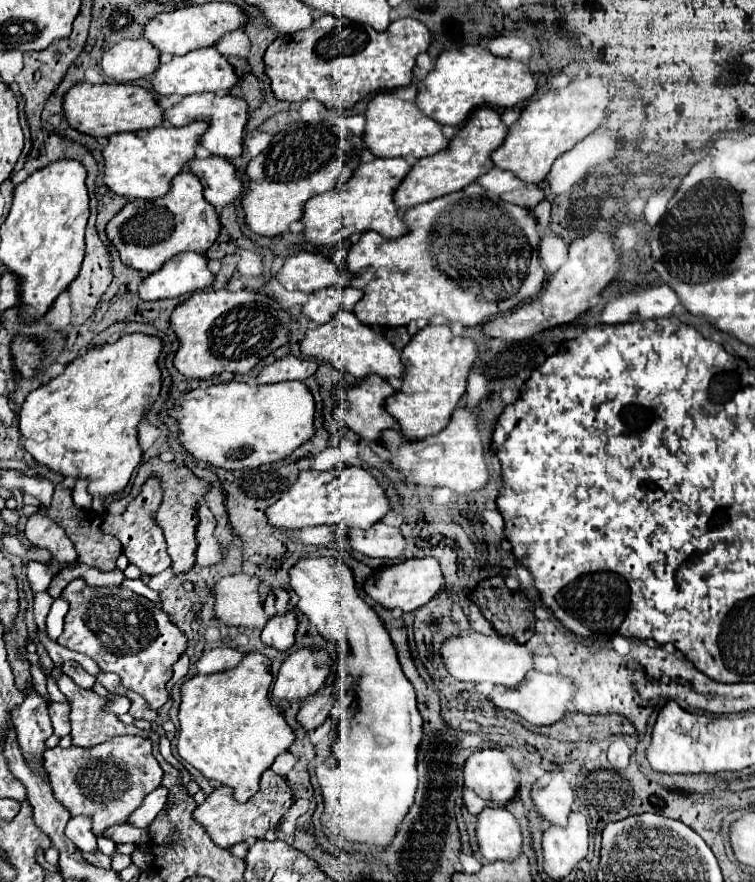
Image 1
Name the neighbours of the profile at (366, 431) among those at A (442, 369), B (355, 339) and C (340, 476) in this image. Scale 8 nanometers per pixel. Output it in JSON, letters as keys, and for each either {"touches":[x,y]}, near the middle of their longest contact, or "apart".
{"A":{"touches":[389,412]},"B":{"touches":[374,374]},"C":"apart"}

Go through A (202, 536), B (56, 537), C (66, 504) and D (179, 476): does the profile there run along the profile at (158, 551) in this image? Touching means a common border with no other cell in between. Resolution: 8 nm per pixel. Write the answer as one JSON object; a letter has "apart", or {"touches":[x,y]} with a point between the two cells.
{"A":"apart","B":"apart","C":{"touches":[110,534]},"D":{"touches":[151,514]}}

